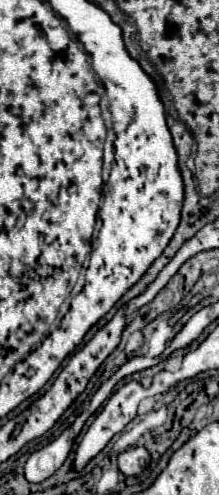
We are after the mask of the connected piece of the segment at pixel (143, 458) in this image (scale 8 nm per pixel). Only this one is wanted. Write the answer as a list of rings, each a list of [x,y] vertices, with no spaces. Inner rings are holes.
[[[135,446],[135,448],[129,448],[125,452],[121,452],[117,456],[117,462],[119,462],[119,470],[125,474],[125,476],[137,476],[145,470],[145,466],[149,464],[151,456],[145,448],[141,446]]]

